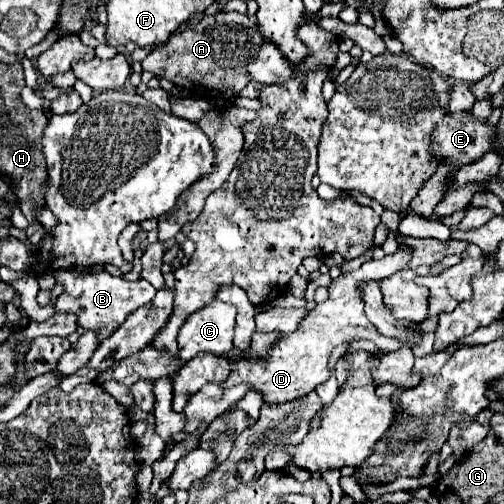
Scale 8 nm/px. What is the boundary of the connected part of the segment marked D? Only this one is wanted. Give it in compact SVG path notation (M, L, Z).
M405 246L403 250L397 250L381 260L367 260L359 270L341 274L339 278L335 278L329 286L329 298L325 302L317 304L293 334L281 336L281 340L269 350L269 354L267 354L269 360L265 366L261 366L259 360L235 362L223 388L231 388L241 382L249 382L251 390L263 392L267 404L283 404L287 400L307 396L309 392L313 392L315 386L329 380L329 358L337 346L349 344L353 340L370 340L386 352L395 352L404 346L405 344L401 341L380 334L377 328L367 320L367 316L363 312L365 302L363 302L361 286L371 280L381 282L383 278L391 276L393 272L405 268L405 264L411 260L411 254L413 254L413 246Z

